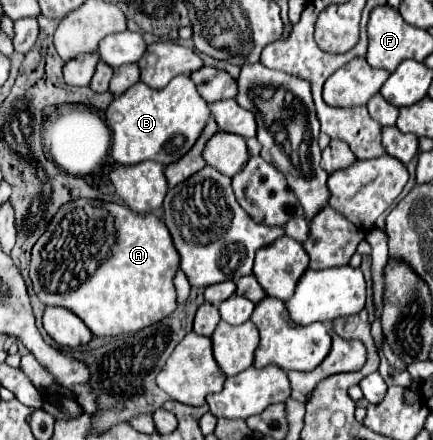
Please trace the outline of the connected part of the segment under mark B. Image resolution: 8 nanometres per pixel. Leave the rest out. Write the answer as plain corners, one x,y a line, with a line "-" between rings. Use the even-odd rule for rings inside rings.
178,75
168,87
156,91
144,83
132,85
116,97
106,109
106,123
112,129
112,157
120,165
136,165
146,159
170,165
182,159
198,141
210,117
208,103
200,97
194,81
188,75

